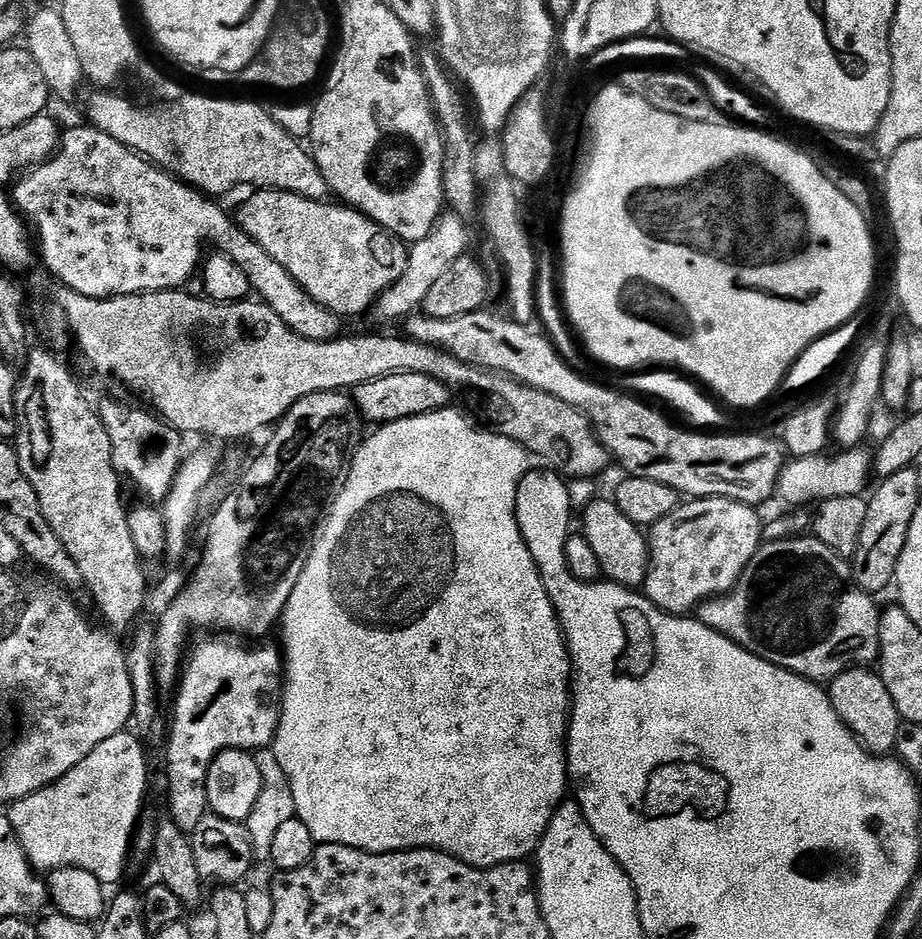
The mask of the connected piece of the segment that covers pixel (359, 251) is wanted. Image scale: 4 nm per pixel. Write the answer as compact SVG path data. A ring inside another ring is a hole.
M260 190L255 195L241 210L239 227L263 248L267 256L281 264L292 280L317 304L337 314L352 312L359 300L371 305L374 298L379 297L384 289L391 287L407 271L410 263L409 245L373 224L355 208L337 206L335 203L320 204L324 202L283 190Z

